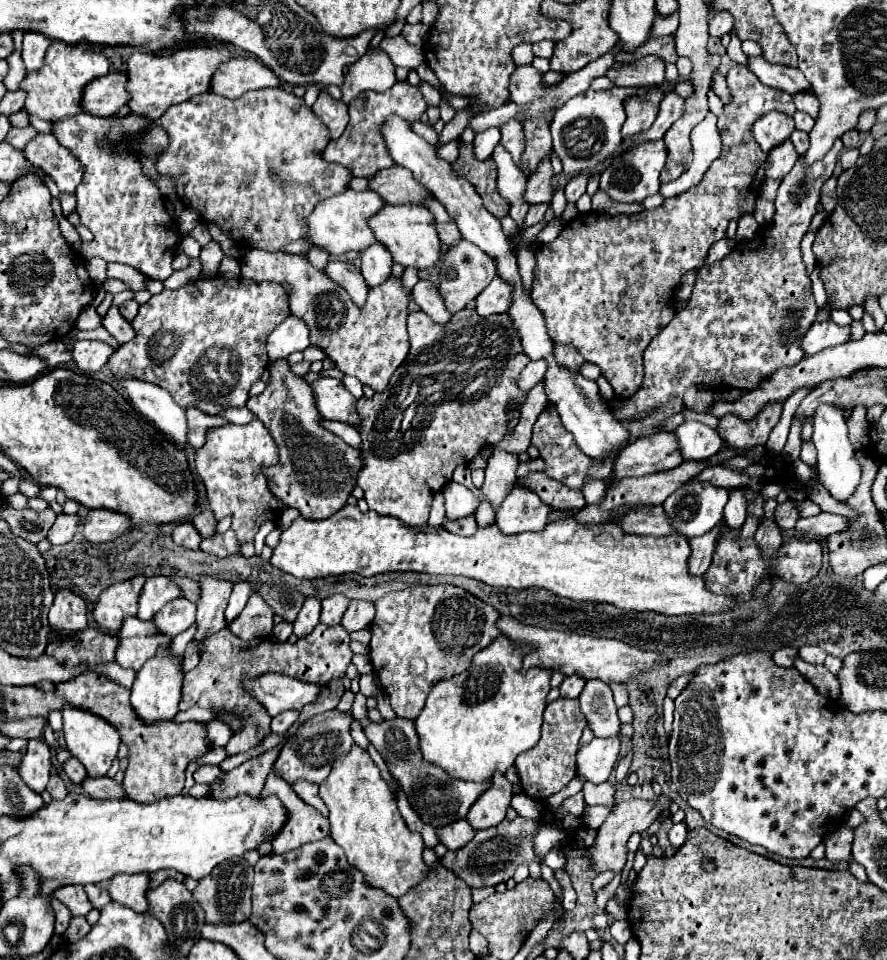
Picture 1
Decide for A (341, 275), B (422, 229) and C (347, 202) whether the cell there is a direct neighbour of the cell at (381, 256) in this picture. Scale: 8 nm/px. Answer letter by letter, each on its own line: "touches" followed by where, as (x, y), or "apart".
A: touches (364, 278)
B: touches (387, 249)
C: touches (367, 246)

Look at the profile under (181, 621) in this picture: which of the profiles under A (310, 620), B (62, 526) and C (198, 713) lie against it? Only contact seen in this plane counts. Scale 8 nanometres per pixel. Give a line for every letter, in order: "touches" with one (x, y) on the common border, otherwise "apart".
A: apart
B: apart
C: apart

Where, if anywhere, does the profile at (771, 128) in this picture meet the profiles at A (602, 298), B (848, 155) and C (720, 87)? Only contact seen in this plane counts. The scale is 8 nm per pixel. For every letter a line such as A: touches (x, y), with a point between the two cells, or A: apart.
A: touches (759, 118)
B: apart
C: apart

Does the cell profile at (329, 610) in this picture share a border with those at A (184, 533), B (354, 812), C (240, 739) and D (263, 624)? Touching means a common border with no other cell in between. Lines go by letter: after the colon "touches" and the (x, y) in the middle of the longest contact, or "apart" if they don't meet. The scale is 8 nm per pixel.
A: apart
B: apart
C: touches (327, 625)
D: apart

